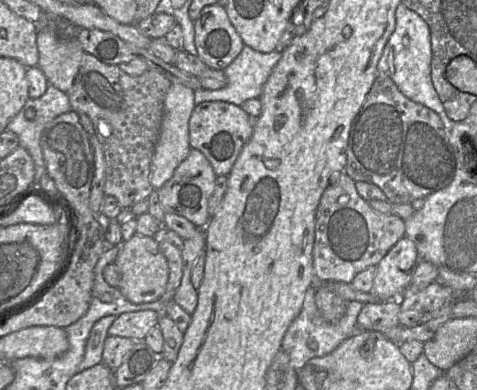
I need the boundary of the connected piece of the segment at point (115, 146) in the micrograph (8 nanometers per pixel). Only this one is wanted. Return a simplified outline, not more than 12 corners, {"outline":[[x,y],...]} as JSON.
{"outline":[[85,53],[66,92],[122,208],[154,190],[169,79]]}

